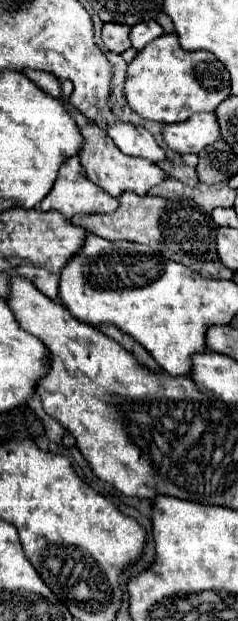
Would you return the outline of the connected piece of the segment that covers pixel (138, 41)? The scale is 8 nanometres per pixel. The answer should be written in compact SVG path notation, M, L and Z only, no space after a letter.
M149 20L149 22L141 22L141 24L135 24L129 32L129 40L131 40L131 48L135 48L137 52L141 52L151 40L159 38L163 34L163 28L155 22L155 20Z

